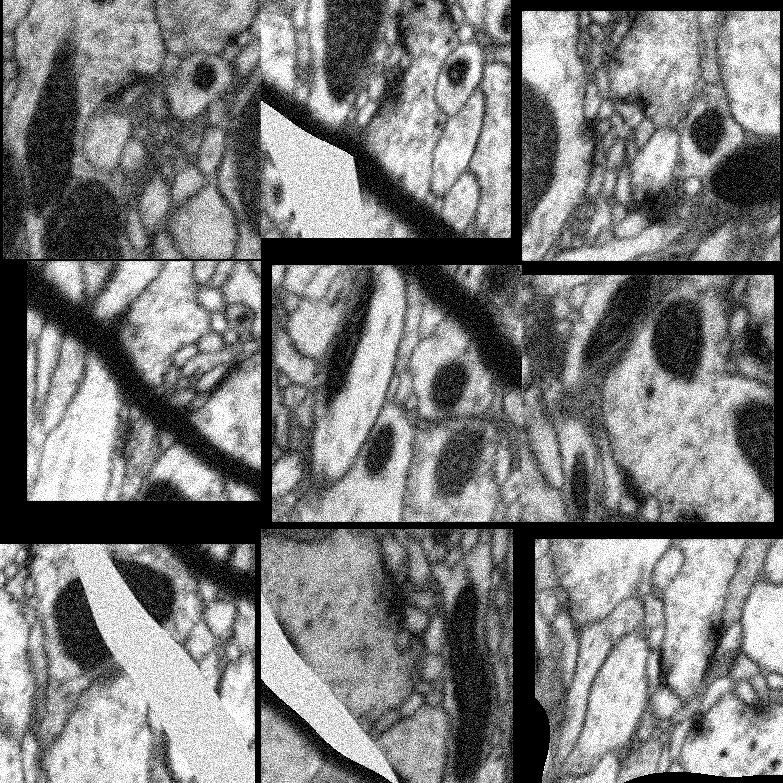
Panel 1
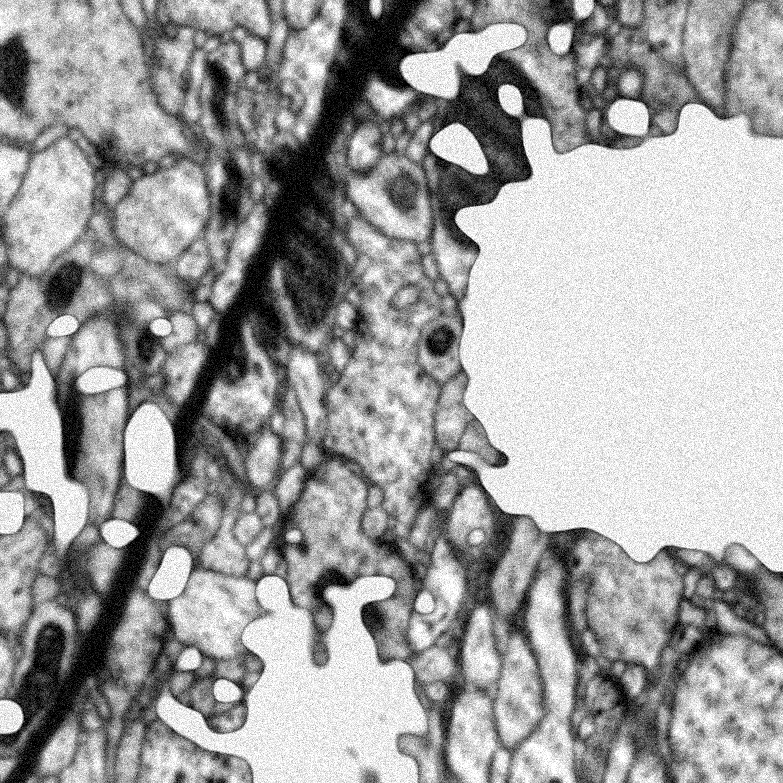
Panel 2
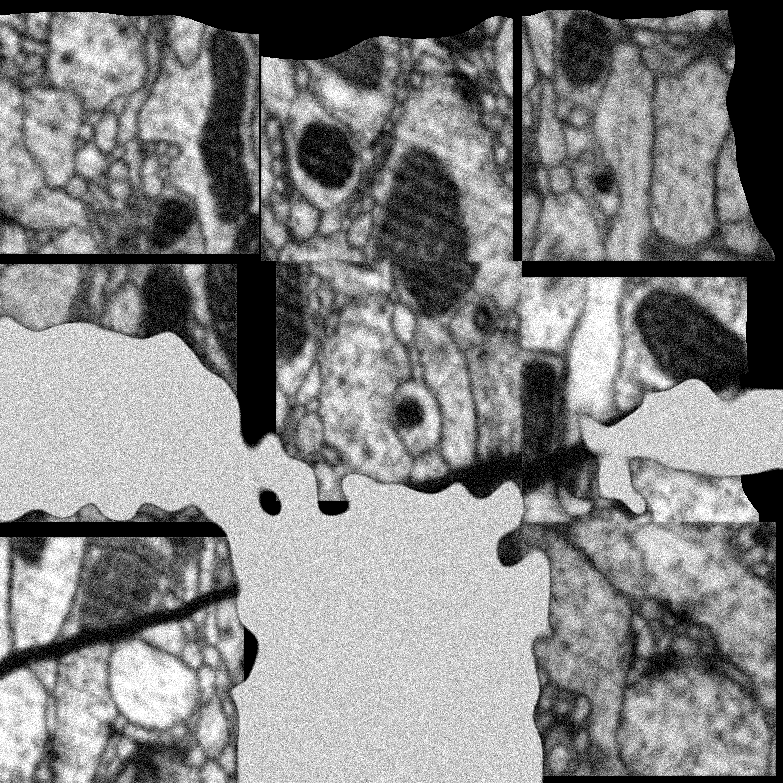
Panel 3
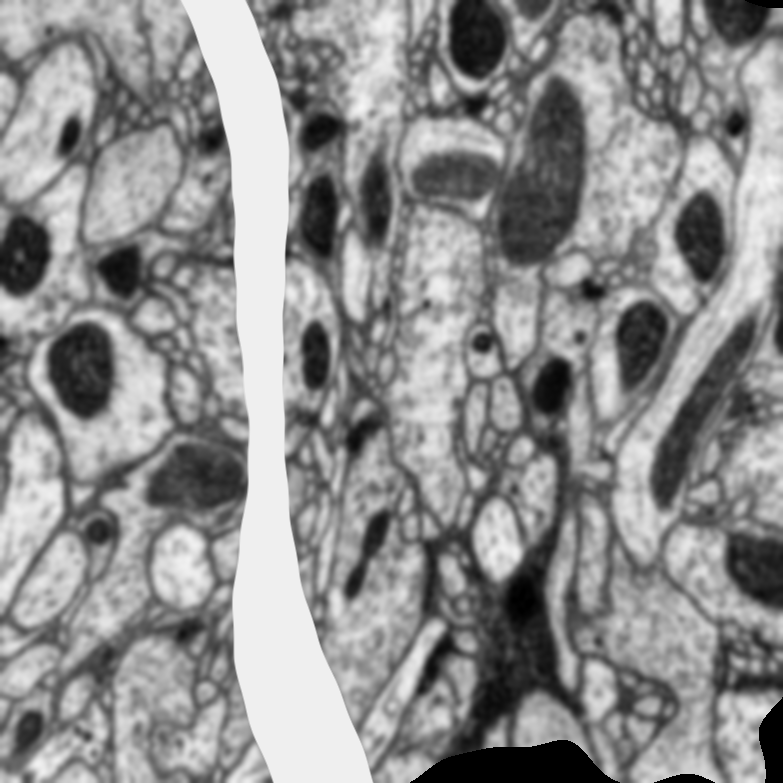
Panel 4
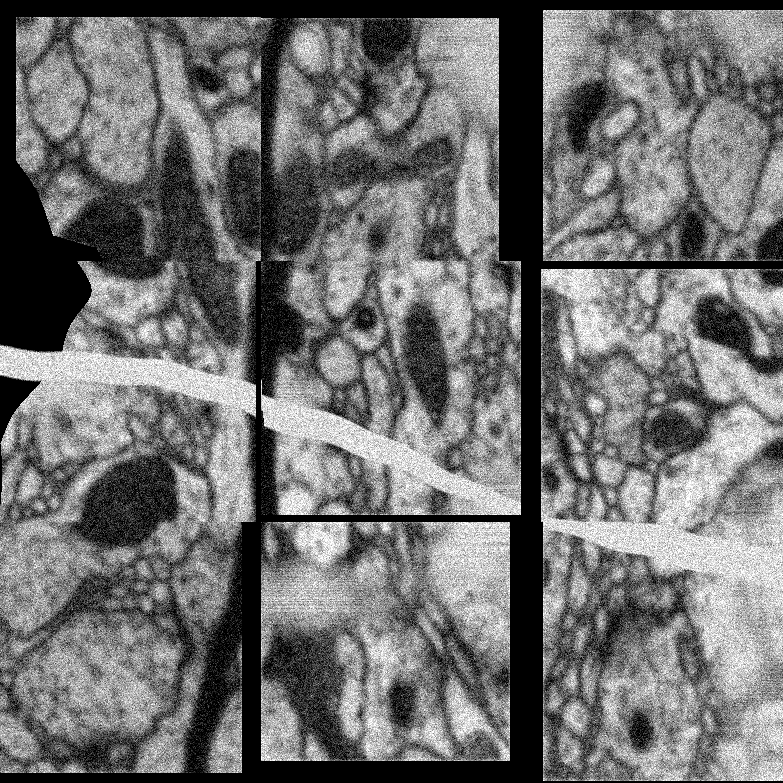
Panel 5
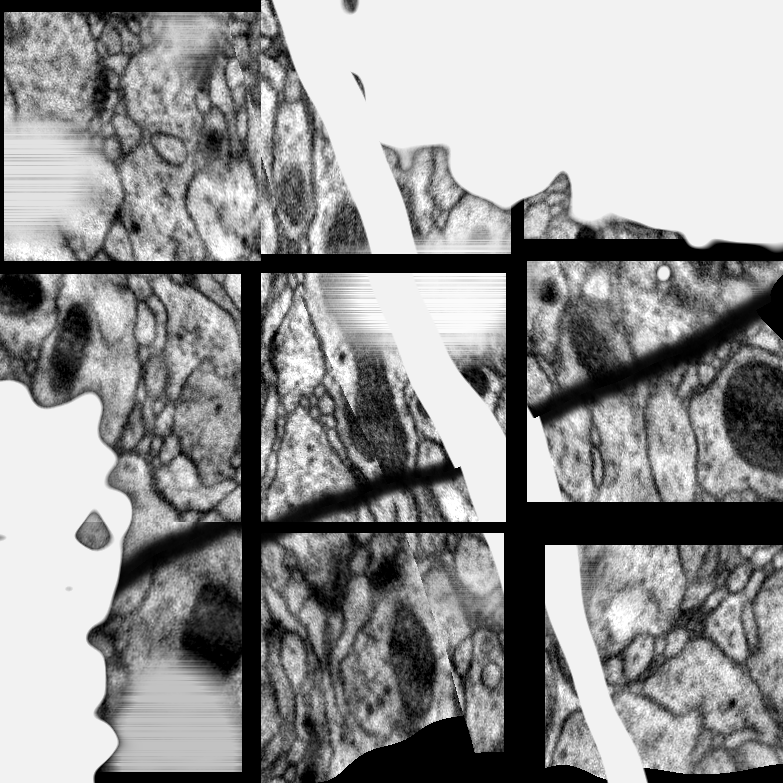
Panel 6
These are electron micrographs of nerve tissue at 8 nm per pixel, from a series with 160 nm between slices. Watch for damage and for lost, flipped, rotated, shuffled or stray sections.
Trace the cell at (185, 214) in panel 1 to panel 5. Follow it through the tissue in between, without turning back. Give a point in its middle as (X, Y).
(354, 157)

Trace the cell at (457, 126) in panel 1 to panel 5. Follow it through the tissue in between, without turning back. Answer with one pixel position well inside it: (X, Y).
(378, 385)

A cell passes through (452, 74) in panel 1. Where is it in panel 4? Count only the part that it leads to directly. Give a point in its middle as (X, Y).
(482, 355)

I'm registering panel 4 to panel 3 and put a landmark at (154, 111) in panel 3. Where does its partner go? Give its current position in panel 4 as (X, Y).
(311, 26)

